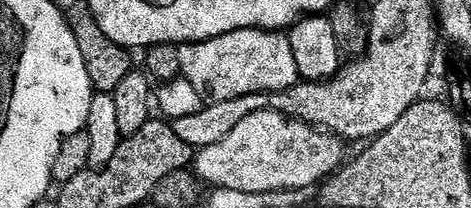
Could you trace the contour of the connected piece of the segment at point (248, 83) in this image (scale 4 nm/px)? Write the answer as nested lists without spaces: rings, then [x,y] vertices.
[[[238,29],[217,35],[208,41],[180,45],[182,80],[193,83],[204,102],[241,99],[245,95],[274,95],[299,84],[297,59],[289,47],[287,33],[273,29]]]

